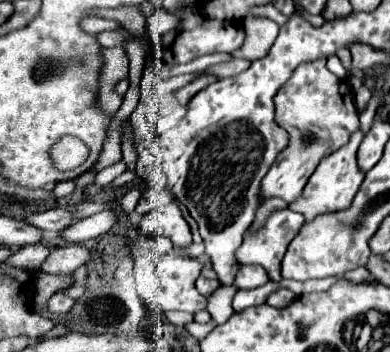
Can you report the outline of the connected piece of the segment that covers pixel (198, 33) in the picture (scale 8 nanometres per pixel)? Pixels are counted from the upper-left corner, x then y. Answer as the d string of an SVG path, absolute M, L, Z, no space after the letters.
M194 16L194 20L182 22L178 36L170 46L174 64L188 64L198 56L214 52L234 52L244 42L242 24L232 24L224 20L204 20Z

